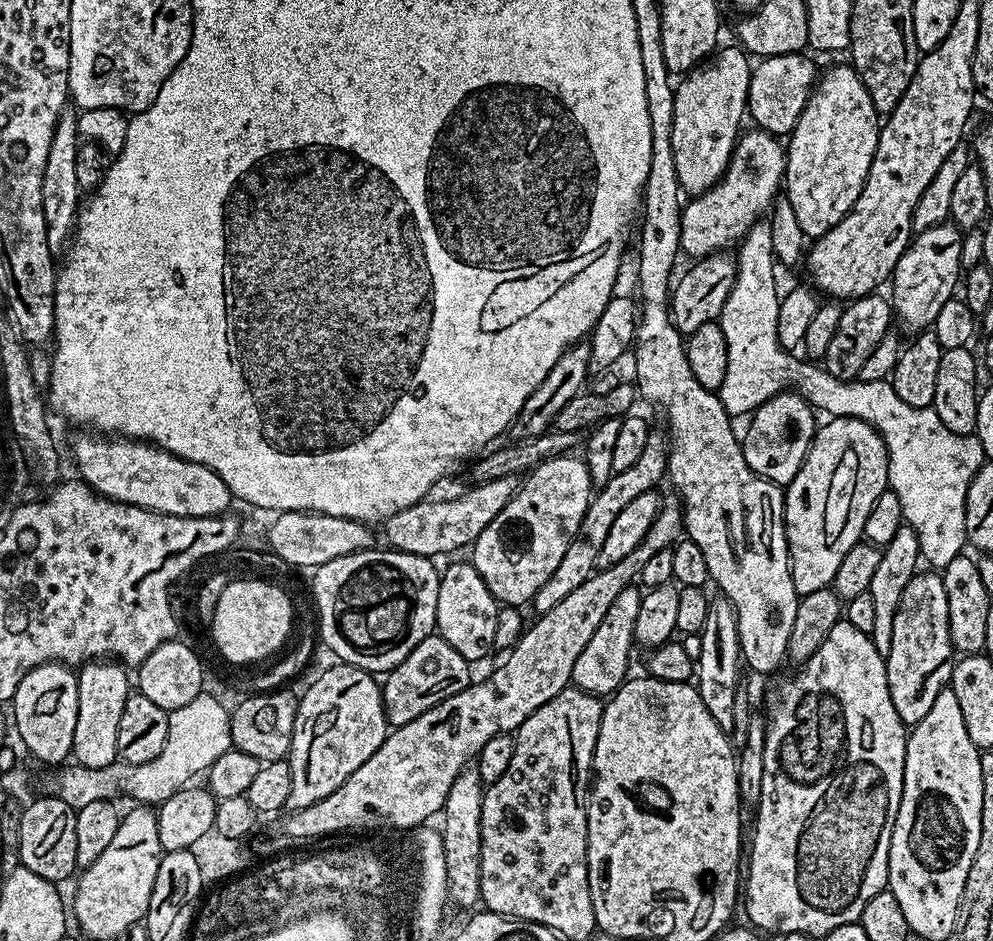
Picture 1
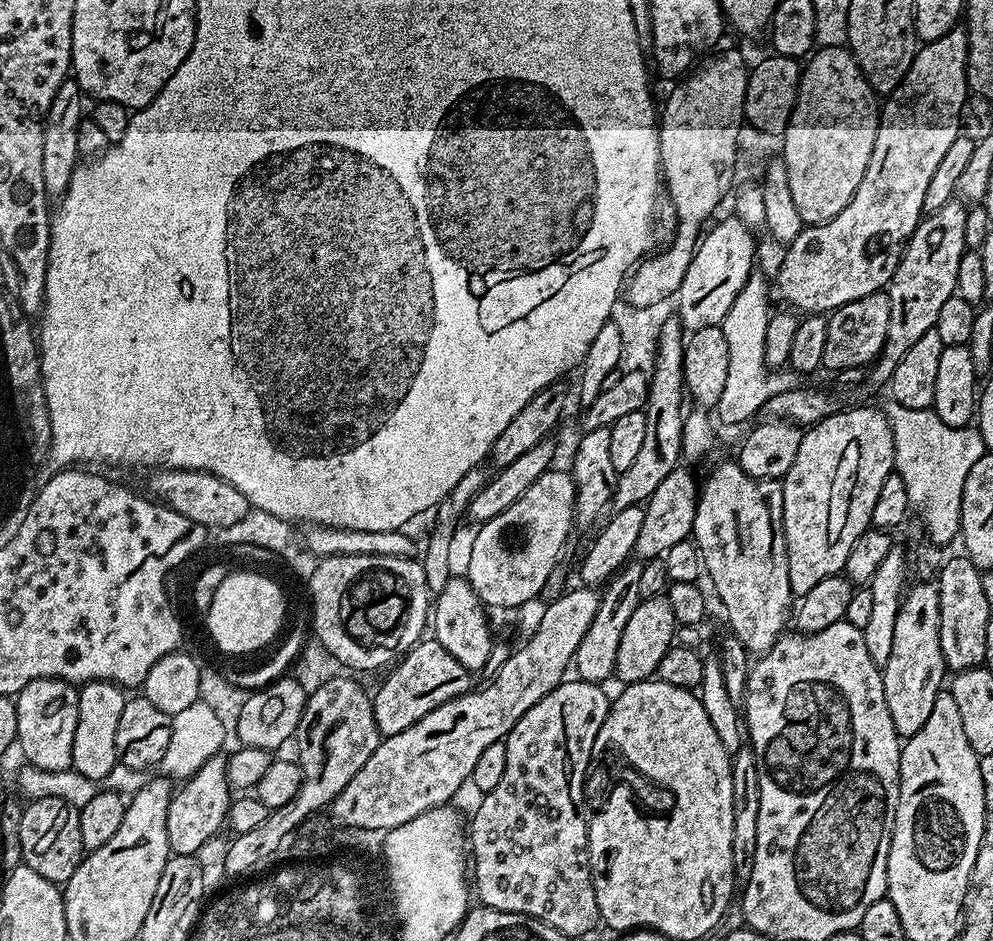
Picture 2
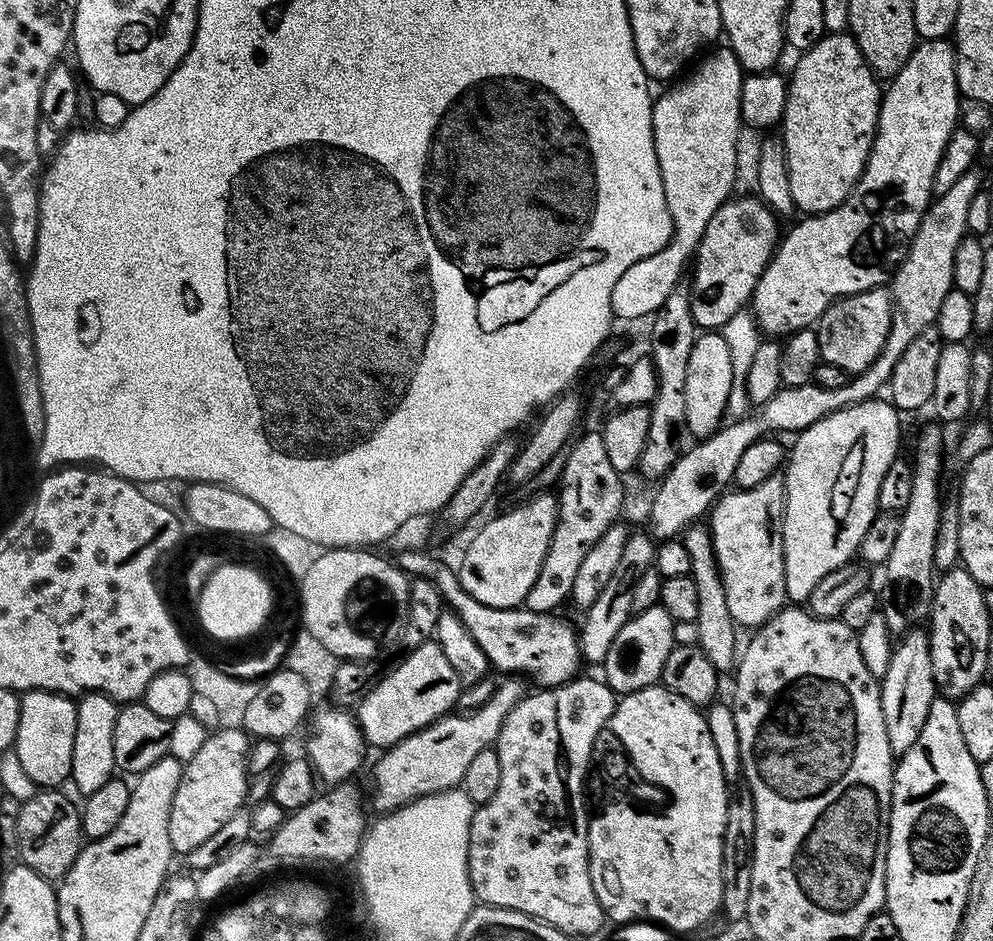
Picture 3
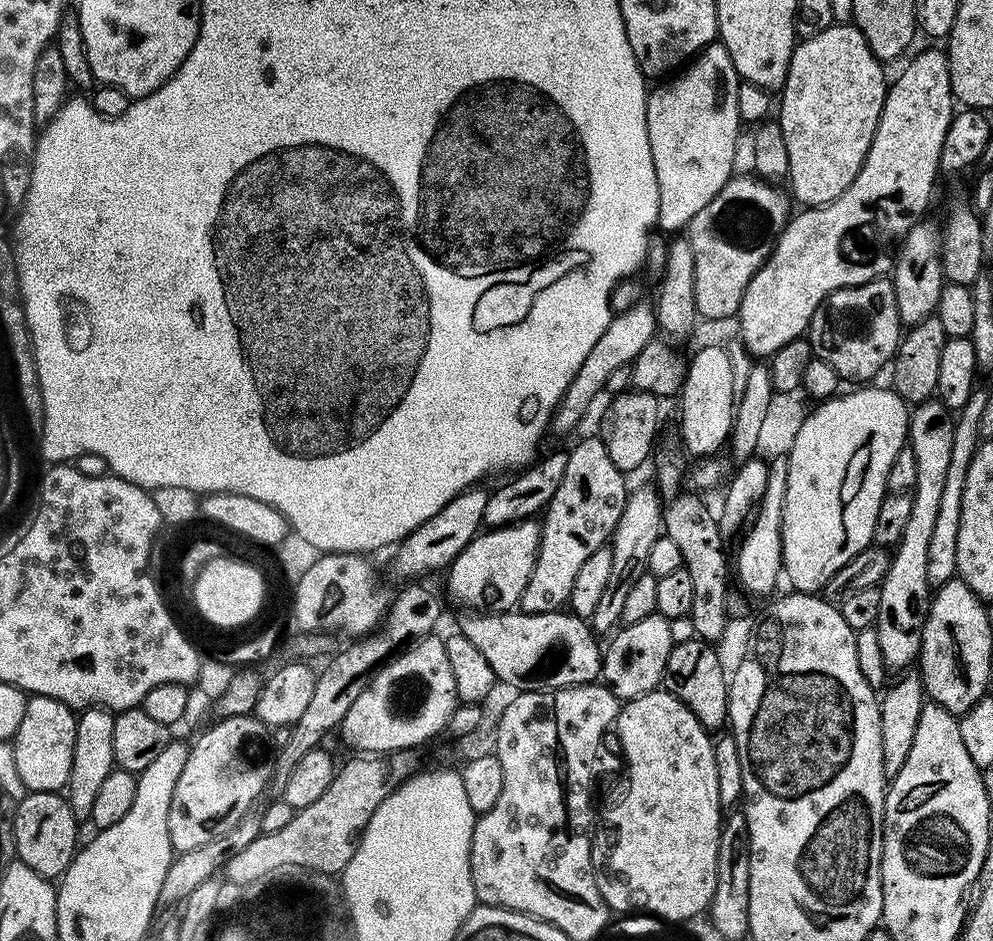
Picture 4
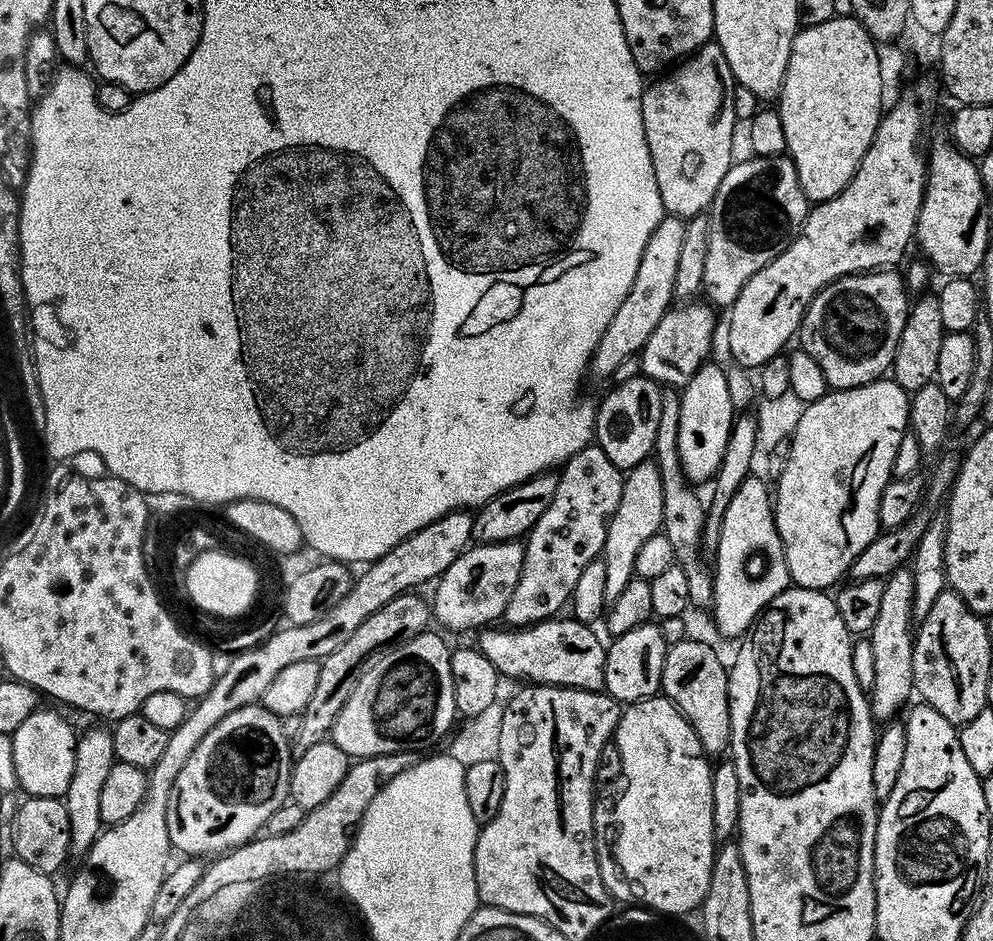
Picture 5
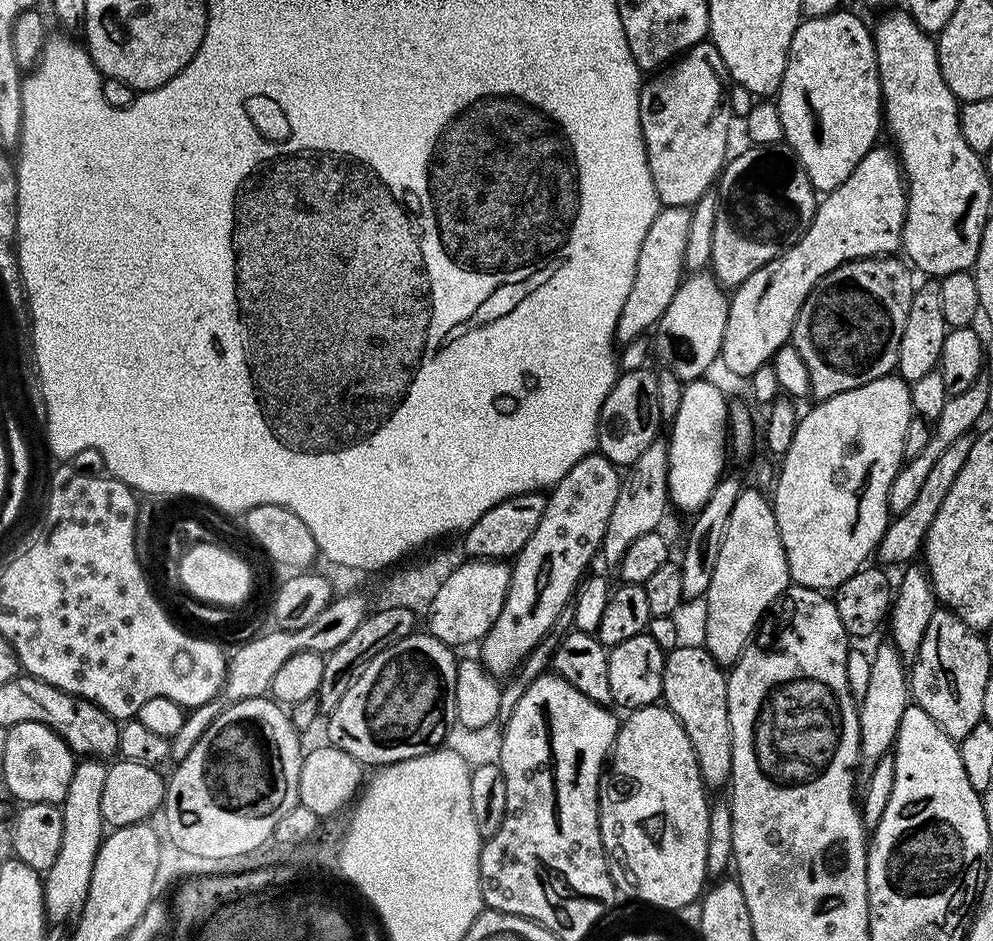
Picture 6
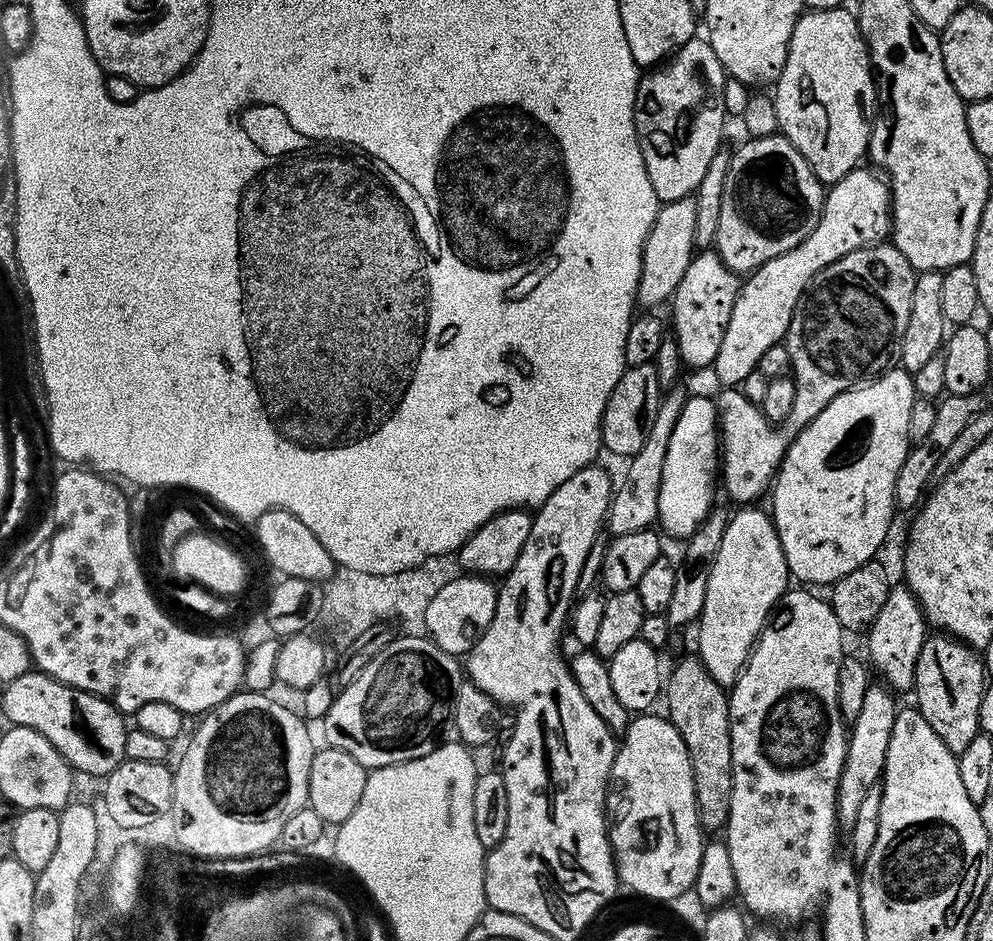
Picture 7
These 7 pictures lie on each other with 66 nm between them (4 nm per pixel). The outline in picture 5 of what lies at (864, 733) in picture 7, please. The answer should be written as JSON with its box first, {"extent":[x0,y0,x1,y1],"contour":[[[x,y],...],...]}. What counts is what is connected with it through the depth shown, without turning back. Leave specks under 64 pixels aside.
{"extent":[870,567,914,722],"contour":[[[907,567],[897,569],[884,580],[878,618],[875,619],[870,633],[874,650],[874,686],[870,689],[870,703],[872,719],[876,722],[891,721],[895,717],[892,715],[900,707],[903,709],[909,703],[908,695],[911,697],[914,692],[912,686],[914,682],[912,594],[912,574]]]}

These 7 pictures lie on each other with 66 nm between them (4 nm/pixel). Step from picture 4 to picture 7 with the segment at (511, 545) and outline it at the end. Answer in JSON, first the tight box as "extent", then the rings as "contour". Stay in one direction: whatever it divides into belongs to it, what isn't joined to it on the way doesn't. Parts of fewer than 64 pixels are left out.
{"extent":[426,574,497,658],"contour":[[[463,574],[442,587],[426,609],[428,636],[446,654],[457,658],[467,657],[490,626],[496,609],[497,585],[491,579],[475,574]]]}

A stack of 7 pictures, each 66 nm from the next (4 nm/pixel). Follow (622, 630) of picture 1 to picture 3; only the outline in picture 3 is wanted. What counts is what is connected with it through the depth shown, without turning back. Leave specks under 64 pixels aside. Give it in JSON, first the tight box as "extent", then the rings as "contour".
{"extent":[579,534,657,665],"contour":[[[647,534],[629,535],[626,546],[622,549],[622,559],[618,561],[618,567],[614,570],[610,582],[606,582],[602,594],[598,594],[598,602],[594,602],[594,606],[590,606],[583,613],[584,625],[579,625],[579,645],[580,655],[585,661],[603,665],[606,654],[610,654],[610,646],[614,643],[614,637],[618,635],[618,630],[622,630],[622,626],[626,626],[626,622],[632,617],[632,603],[634,602],[634,586],[638,582],[638,578],[642,578],[642,574],[646,574],[648,568],[653,567],[656,559],[657,545],[651,536]]]}

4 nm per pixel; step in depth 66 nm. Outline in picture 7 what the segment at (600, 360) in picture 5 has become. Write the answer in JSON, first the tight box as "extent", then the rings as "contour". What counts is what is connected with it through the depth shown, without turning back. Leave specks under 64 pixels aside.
{"extent":[636,196,696,310],"contour":[[[692,196],[680,200],[661,203],[656,209],[652,229],[644,240],[644,253],[640,259],[640,281],[636,283],[636,304],[644,310],[656,310],[660,303],[671,301],[686,266],[690,266],[696,243],[694,226],[696,225],[696,201]]]}

